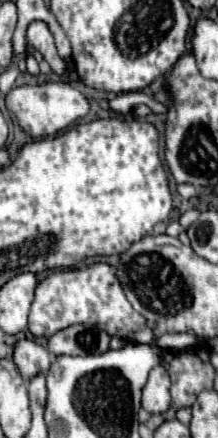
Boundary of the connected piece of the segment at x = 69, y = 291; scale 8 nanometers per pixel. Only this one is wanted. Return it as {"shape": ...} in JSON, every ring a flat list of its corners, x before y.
{"shape":[[93,263,85,269,65,269,57,273,49,271,49,275,41,277,37,283,27,329,35,337,51,337,53,333,77,323,101,327,109,335,119,335,129,343,153,341,153,329,149,329,145,317,129,305,125,291,117,281,117,273,109,263]]}

